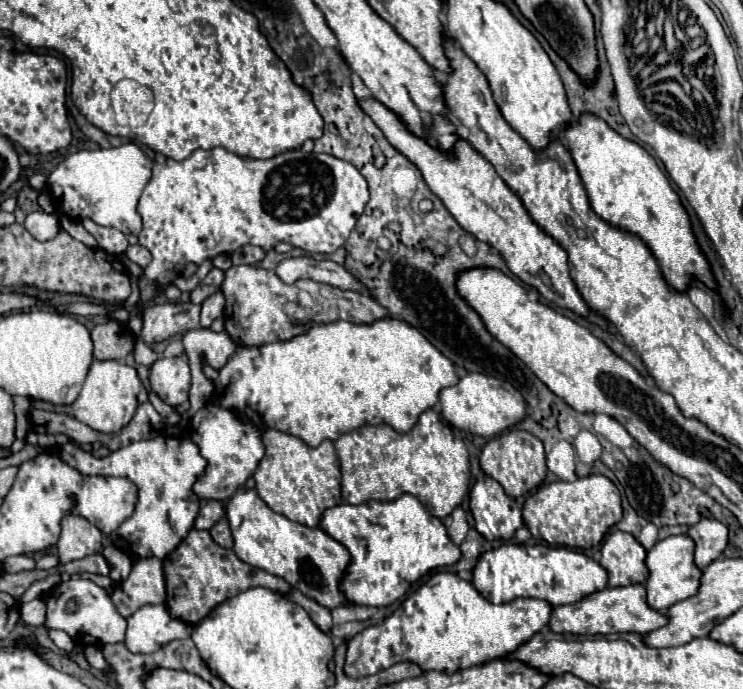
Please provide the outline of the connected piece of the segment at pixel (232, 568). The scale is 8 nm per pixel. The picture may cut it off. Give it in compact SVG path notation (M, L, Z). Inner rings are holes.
M191 530L189 536L181 540L181 544L163 560L163 570L167 582L167 608L171 616L181 618L187 624L197 624L219 602L253 586L263 586L277 594L287 594L291 590L291 586L283 578L273 576L261 568L249 566L239 560L233 550L215 544L207 530Z

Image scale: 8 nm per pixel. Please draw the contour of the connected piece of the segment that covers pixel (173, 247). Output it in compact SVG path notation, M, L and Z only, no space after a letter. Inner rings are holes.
M225 148L195 150L183 162L163 160L153 166L153 178L145 186L137 212L143 218L143 230L139 234L139 244L145 246L153 260L139 276L141 302L129 310L127 326L139 334L143 328L143 304L153 300L163 288L173 284L185 270L189 262L201 264L203 260L213 260L219 254L231 254L233 250L253 244L263 250L271 250L279 242L289 242L307 254L331 254L335 252L355 228L359 216L369 200L367 182L361 172L331 154L315 154L303 150L289 150L269 160L241 158Z

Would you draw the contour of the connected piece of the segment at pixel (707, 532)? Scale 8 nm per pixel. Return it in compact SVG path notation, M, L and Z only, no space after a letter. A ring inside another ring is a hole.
M703 518L687 530L687 536L695 542L695 566L701 570L719 558L727 546L727 528L717 520Z

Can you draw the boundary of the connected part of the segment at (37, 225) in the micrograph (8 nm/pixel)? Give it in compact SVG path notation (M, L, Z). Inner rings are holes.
M43 210L39 212L31 212L25 218L25 228L31 232L33 238L37 240L51 240L57 236L57 232L61 230L59 226L59 218L57 214L47 214Z

